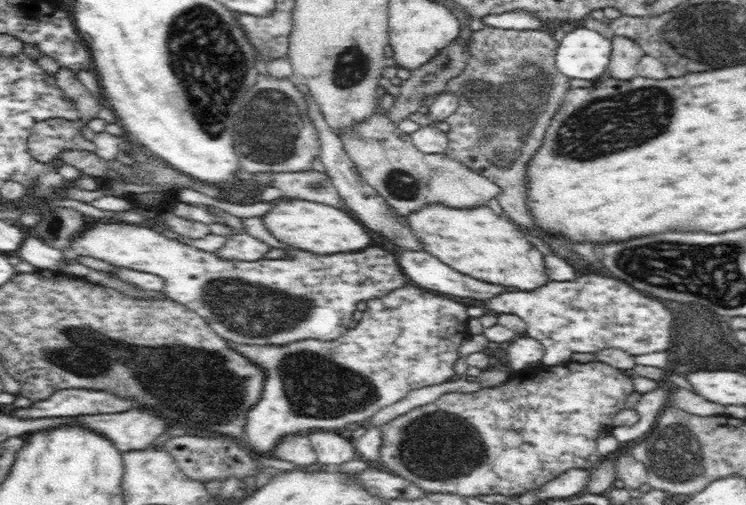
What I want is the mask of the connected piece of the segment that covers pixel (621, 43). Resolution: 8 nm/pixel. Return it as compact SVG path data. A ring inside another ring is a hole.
M613 36L611 38L610 62L607 66L610 76L618 80L630 80L638 76L636 64L645 52L639 44L626 36Z

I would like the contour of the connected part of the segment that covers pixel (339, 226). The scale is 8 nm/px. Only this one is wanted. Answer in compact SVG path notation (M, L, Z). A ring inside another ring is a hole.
M280 198L279 202L274 203L262 216L264 216L262 223L274 238L294 248L316 252L318 255L356 252L358 248L364 248L366 244L370 244L370 236L366 234L362 223L358 223L342 209L332 205L302 199Z

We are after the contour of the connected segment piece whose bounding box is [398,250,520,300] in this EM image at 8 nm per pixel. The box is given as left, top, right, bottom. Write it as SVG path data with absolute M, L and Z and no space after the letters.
M404 250L400 252L400 266L404 268L404 272L410 276L412 282L416 282L416 286L432 290L432 292L440 292L440 294L448 294L448 296L470 296L472 300L486 300L508 291L520 291L517 287L504 287L501 284L489 284L478 280L472 276L466 276L464 273L454 270L451 266L444 264L435 256L432 256L426 250Z

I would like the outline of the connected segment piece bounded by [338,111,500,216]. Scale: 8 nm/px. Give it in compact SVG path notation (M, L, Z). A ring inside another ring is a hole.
M384 111L368 116L347 131L338 132L338 136L360 176L401 216L428 204L443 204L449 208L480 207L500 194L498 185L458 160L444 153L420 152L412 144L410 135L396 128Z

